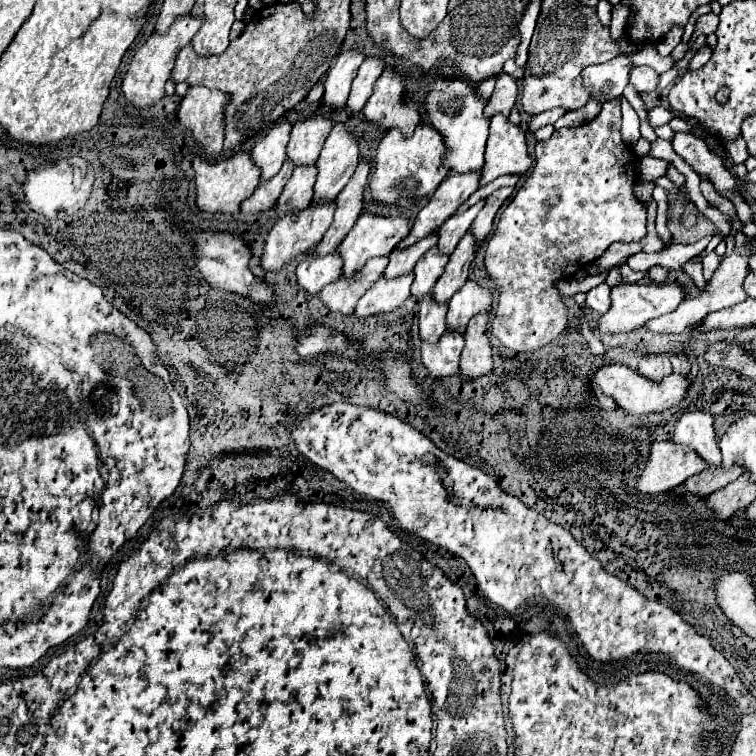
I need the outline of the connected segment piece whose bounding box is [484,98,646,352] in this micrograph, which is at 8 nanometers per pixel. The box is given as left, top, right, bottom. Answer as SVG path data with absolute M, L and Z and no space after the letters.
M620 98L608 100L592 122L578 128L554 130L550 140L536 144L532 174L504 208L494 238L488 242L484 260L500 296L492 334L506 348L528 352L558 338L568 326L568 308L554 284L574 276L586 264L600 258L612 242L636 242L646 236L646 204L634 194L634 184L638 182L638 156L634 156L632 148L620 138L620 122Z

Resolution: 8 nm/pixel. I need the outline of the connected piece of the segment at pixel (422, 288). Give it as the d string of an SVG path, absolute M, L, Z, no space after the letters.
M430 248L430 252L426 252L426 256L422 256L422 260L418 260L416 268L414 268L414 284L412 284L412 294L416 298L424 298L426 292L430 292L430 288L434 288L436 280L442 276L444 266L448 262L448 256L442 256L438 252L438 248Z

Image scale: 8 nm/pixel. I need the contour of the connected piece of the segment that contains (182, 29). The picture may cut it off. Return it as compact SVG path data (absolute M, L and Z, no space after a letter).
M188 12L188 14L180 16L180 18L170 26L168 32L164 32L164 34L154 32L154 34L146 40L146 44L134 54L134 58L132 58L132 62L130 62L130 68L128 68L128 72L126 72L124 80L122 80L122 90L124 90L124 96L126 96L126 100L128 100L130 104L144 108L144 106L156 104L156 102L164 96L164 84L166 84L166 80L170 78L170 72L172 72L172 68L174 68L176 56L178 56L180 48L186 46L186 44L194 38L194 34L198 32L200 24L202 24L202 18L196 18L196 16L192 16L192 14Z

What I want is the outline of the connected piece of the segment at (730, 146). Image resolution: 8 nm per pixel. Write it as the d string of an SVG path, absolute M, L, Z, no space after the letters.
M738 136L738 140L732 140L732 142L724 142L724 148L728 150L730 158L734 164L742 164L746 162L748 158L748 152L746 152L746 142Z

